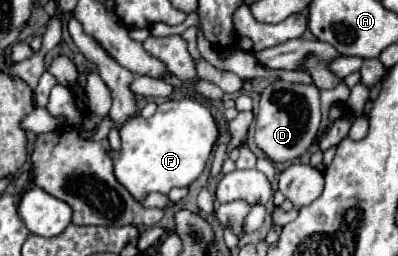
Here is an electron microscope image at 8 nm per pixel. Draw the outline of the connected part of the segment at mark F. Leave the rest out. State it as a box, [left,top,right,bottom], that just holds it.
[111,99,217,199]

